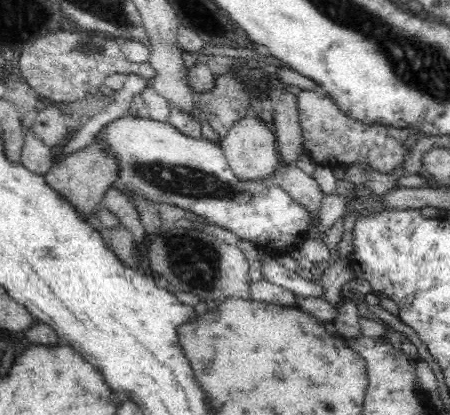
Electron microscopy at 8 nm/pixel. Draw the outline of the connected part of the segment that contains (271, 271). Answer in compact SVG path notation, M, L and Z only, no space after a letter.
M262 251L261 258L264 260L262 275L265 279L289 290L295 295L319 299L325 298L324 288L321 284L304 279L297 272L295 273L295 271L287 270L287 268L276 263L272 257L273 255L268 253L268 251Z

